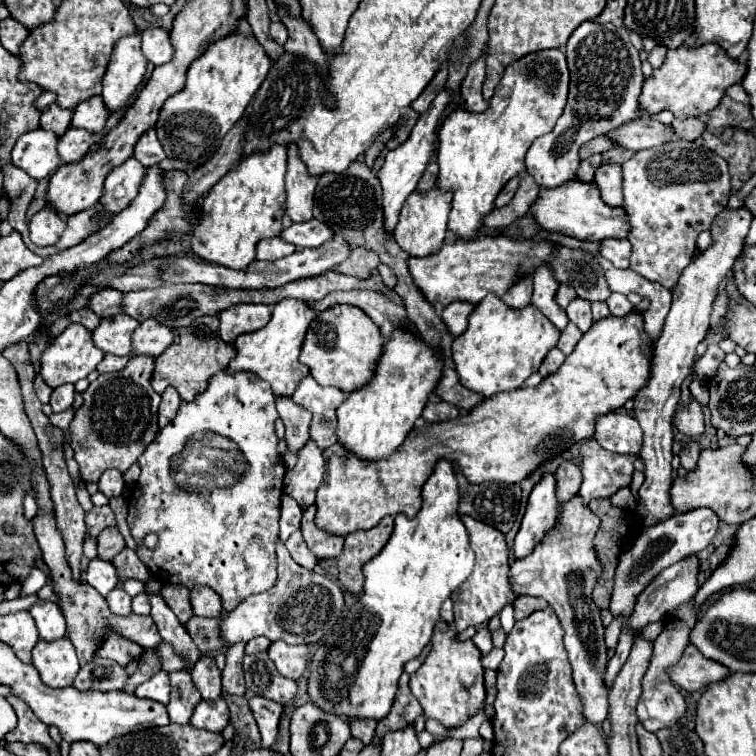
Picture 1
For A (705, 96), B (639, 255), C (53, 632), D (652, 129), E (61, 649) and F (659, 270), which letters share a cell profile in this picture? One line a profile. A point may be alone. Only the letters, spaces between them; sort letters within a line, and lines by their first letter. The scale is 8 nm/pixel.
A
B F
C
D
E

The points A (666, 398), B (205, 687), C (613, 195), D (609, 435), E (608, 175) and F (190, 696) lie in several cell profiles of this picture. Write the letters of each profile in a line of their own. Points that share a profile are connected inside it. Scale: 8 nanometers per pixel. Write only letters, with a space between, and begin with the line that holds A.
A
B
C E
D
F

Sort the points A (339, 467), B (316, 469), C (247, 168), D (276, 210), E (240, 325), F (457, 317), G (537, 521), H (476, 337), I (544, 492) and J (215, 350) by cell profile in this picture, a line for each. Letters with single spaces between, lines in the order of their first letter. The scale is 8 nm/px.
A
B
C D
E
F
G I
H
J

